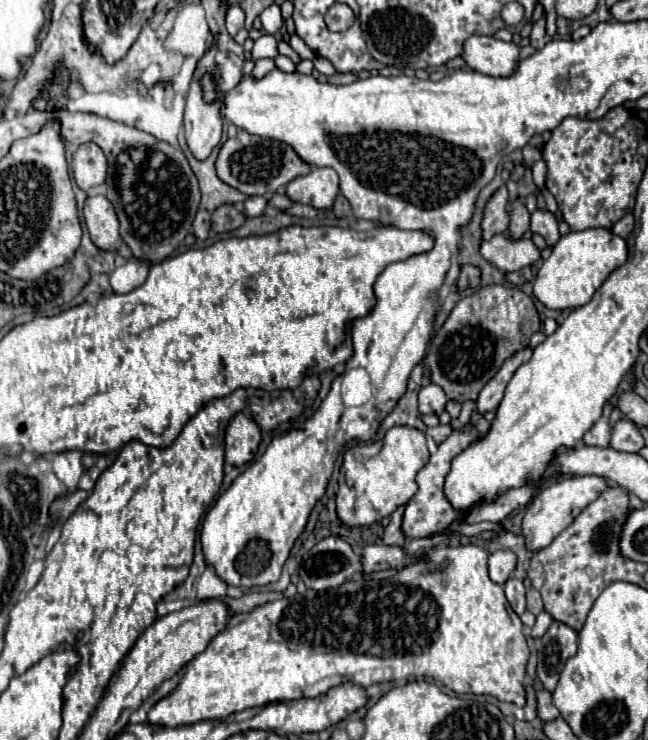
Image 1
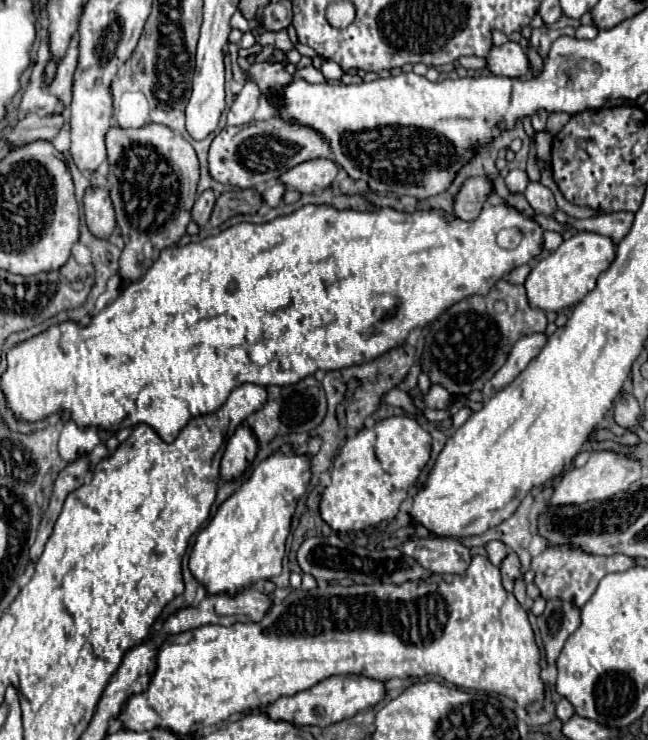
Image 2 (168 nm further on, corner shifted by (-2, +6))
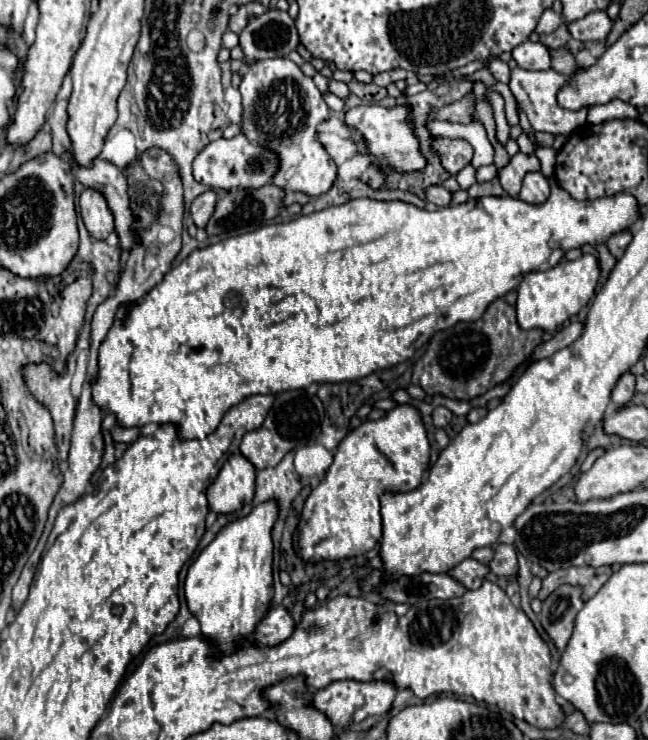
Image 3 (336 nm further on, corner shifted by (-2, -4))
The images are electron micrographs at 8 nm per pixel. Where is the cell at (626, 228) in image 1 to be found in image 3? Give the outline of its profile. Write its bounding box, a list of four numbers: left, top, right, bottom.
[607,230,631,258]

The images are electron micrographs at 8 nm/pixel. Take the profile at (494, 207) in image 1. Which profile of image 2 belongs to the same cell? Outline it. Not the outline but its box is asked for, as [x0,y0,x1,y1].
[455,176,493,222]

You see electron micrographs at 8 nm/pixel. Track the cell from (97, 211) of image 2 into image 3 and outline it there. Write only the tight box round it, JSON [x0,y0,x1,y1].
[79,188,113,240]

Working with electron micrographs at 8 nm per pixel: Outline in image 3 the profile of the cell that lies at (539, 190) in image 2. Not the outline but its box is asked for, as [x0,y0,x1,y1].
[519,172,549,204]

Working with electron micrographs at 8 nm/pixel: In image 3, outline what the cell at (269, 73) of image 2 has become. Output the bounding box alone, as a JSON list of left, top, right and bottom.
[239,58,337,198]

